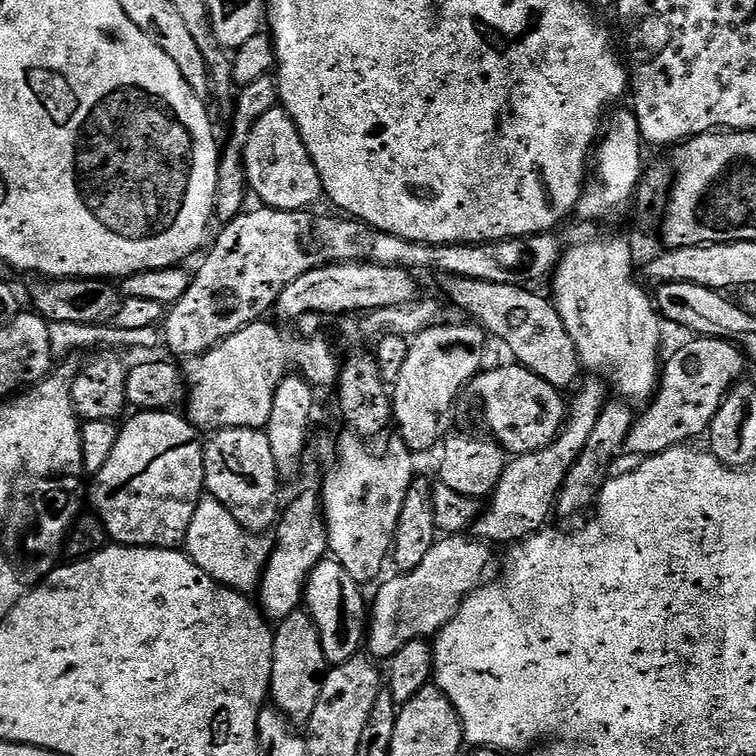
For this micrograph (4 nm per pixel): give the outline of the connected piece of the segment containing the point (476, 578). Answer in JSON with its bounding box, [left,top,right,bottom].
[366,535,492,660]

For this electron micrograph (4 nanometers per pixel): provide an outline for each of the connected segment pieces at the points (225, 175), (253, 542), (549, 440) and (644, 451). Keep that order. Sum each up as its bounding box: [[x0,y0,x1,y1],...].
[[215,74,280,222],[182,494,272,594],[462,364,569,458],[627,336,746,458]]

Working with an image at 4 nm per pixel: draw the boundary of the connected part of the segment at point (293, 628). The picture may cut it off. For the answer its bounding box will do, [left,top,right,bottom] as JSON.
[270,610,326,725]

